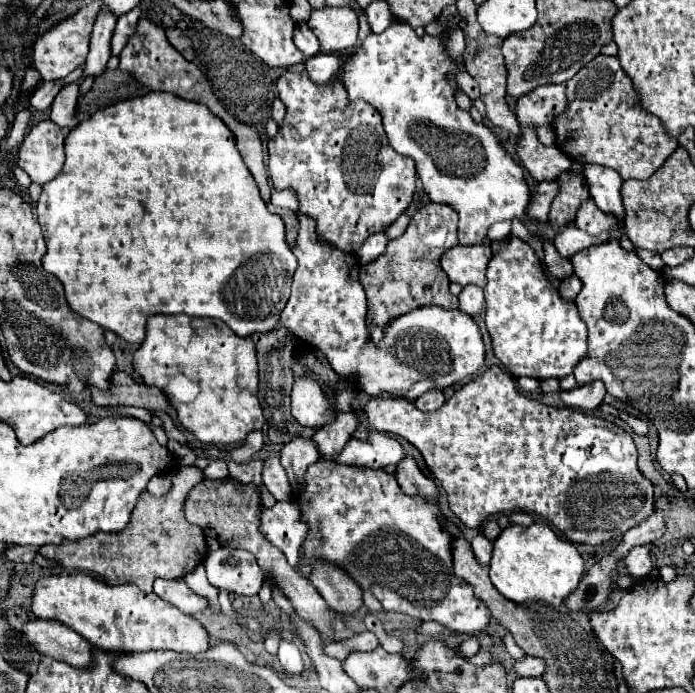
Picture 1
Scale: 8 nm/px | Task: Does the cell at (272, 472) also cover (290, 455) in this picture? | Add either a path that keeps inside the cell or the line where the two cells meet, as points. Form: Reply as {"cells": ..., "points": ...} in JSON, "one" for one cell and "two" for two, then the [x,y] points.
{"cells":"two","points":[[278,452],[280,454],[281,465],[283,466],[283,469],[287,472],[287,475],[289,476],[289,481],[293,493]]}

